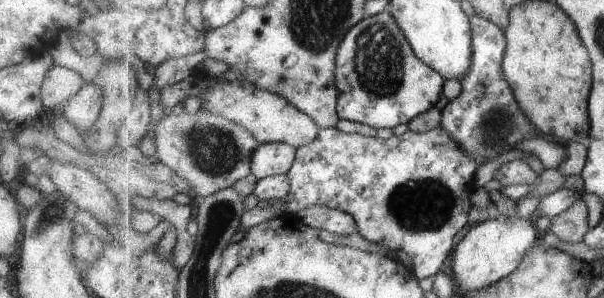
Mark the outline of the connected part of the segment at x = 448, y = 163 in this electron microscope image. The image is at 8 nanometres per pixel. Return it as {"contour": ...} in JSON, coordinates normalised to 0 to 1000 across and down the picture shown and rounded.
{"contour":[[[732,423],[709,440],[705,446],[684,443],[674,436],[667,453],[649,453],[646,463],[632,470],[623,460],[604,460],[596,446],[571,446],[556,426],[545,433],[530,433],[526,456],[513,477],[513,483],[498,490],[492,500],[493,517],[488,530],[485,560],[480,567],[482,634],[472,671],[472,718],[493,718],[498,705],[518,695],[520,688],[545,691],[576,718],[581,718],[591,745],[594,785],[604,802],[621,812],[624,822],[639,836],[666,839],[680,866],[689,926],[697,933],[719,930],[727,916],[732,886],[738,879],[738,866],[753,846],[755,792],[758,779],[775,752],[775,718],[781,705],[783,685],[780,651],[790,631],[785,621],[788,604],[788,570],[795,557],[791,534],[785,520],[778,520],[760,480],[743,453]]]}

